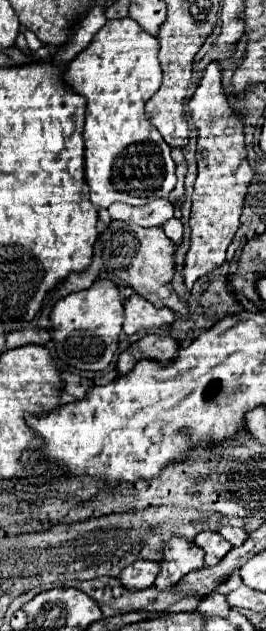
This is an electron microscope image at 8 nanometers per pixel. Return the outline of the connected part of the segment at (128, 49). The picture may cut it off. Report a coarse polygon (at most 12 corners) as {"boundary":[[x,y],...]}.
{"boundary":[[107,20],[67,64],[87,98],[93,206],[175,188],[169,144],[147,122],[159,44]]}

